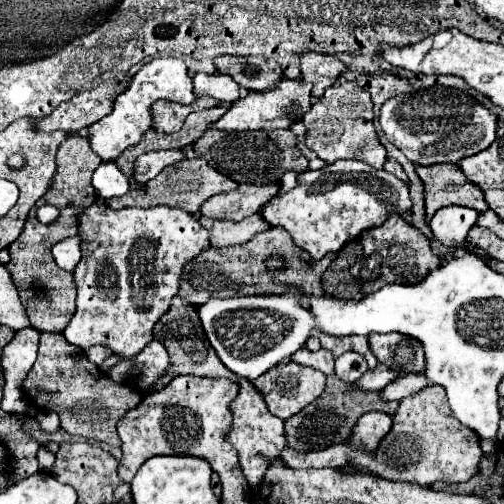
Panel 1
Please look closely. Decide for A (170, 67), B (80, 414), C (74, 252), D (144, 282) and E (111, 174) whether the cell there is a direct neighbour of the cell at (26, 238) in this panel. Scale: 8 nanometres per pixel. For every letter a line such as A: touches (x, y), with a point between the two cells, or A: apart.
A: touches (94, 150)
B: touches (51, 332)
C: touches (53, 255)
D: touches (75, 302)
E: touches (92, 182)

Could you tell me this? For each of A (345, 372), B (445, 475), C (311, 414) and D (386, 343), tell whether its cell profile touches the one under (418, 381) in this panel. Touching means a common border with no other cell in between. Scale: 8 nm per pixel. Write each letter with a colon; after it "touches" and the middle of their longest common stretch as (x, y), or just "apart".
A: apart
B: touches (415, 393)
C: touches (386, 398)
D: touches (412, 373)

